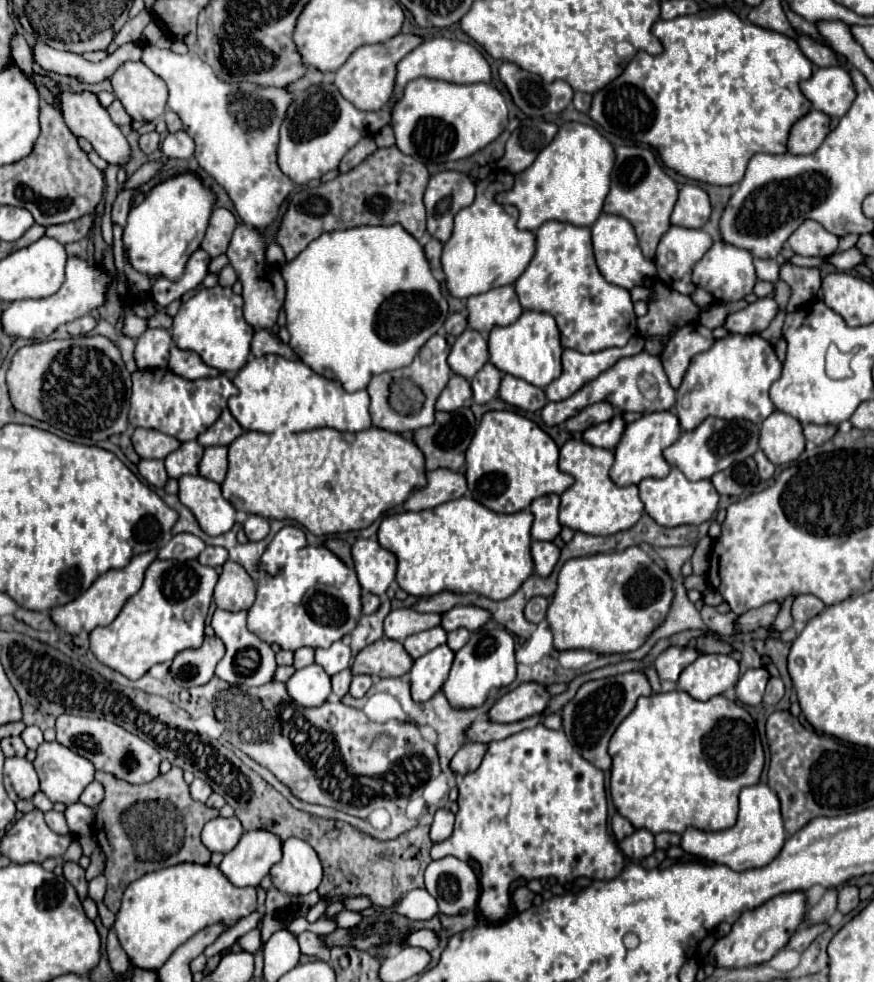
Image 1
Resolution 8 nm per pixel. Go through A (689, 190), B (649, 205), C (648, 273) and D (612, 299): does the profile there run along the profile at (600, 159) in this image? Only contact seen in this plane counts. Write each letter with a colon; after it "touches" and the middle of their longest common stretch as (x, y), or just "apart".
A: apart
B: touches (610, 179)
C: touches (596, 219)
D: touches (563, 221)

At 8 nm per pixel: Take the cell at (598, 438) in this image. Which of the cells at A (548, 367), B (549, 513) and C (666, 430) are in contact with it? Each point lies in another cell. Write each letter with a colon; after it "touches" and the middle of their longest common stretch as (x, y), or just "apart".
A: apart
B: apart
C: touches (621, 437)

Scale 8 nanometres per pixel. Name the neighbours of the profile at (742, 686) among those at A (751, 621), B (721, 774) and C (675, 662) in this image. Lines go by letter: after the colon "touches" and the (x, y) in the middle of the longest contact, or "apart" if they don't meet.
A: apart
B: touches (740, 703)
C: apart

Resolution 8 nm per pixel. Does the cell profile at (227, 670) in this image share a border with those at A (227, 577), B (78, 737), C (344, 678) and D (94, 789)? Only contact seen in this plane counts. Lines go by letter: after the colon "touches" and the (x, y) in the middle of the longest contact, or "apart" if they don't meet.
A: touches (230, 610)
B: apart
C: apart
D: apart

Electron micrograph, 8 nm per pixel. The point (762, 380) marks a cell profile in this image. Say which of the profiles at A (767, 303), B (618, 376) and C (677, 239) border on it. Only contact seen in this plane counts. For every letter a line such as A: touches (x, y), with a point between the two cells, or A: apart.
A: touches (743, 333)
B: touches (675, 400)
C: apart

